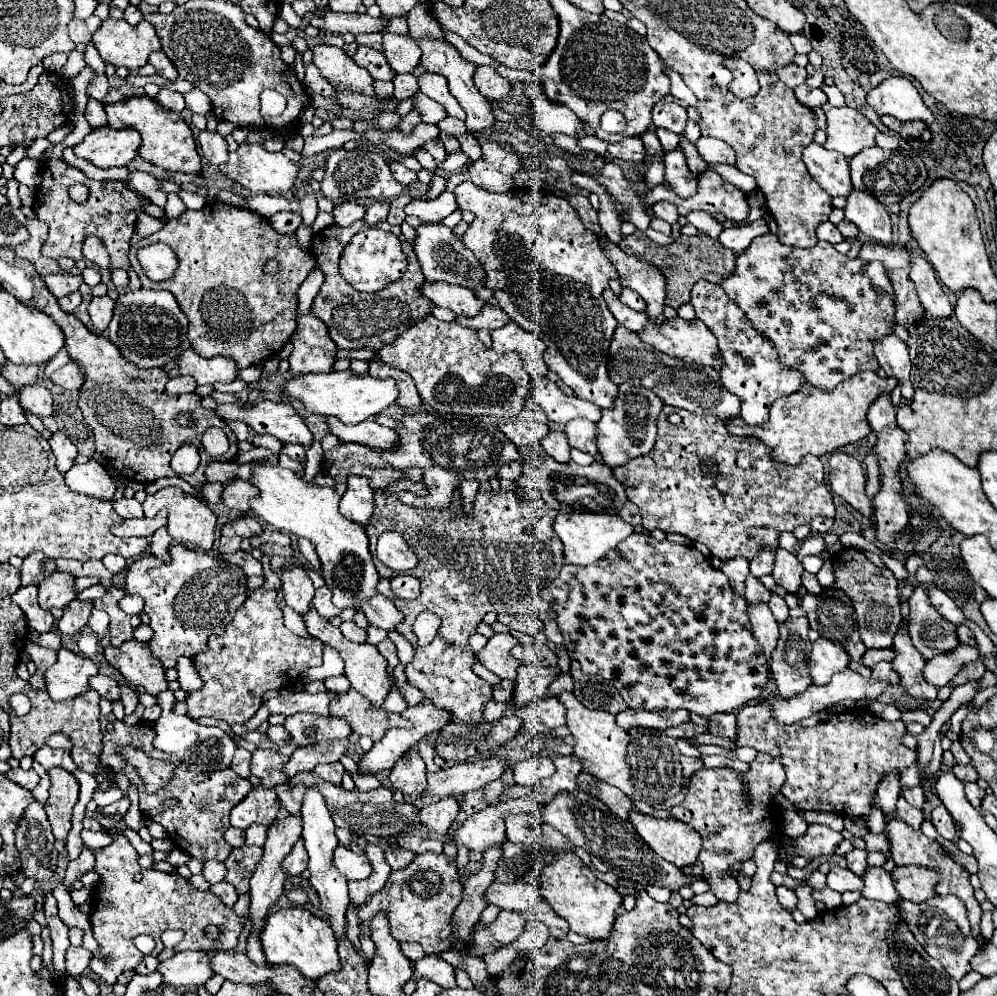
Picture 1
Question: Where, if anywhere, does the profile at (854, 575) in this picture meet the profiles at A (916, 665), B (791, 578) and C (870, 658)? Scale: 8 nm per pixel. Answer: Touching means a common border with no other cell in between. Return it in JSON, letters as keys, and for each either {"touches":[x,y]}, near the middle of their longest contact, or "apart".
{"A":{"touches":[895,634]},"B":"apart","C":{"touches":[879,648]}}

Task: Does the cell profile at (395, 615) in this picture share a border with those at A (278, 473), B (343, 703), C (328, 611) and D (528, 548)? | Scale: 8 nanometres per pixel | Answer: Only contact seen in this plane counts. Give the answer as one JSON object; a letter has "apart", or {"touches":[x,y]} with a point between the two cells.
{"A":{"touches":[367,600]},"B":"apart","C":"apart","D":{"touches":[400,612]}}

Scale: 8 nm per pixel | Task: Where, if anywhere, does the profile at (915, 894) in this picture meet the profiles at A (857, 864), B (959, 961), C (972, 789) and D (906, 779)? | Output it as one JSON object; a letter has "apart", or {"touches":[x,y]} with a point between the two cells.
{"A":"apart","B":{"touches":[917,902]},"C":"apart","D":"apart"}

